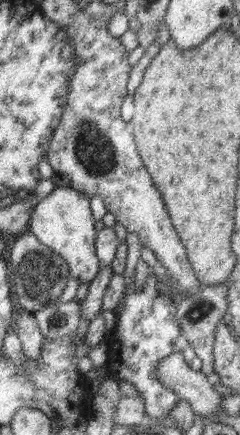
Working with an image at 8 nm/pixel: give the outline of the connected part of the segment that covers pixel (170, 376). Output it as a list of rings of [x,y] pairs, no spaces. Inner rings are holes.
[[[182,352],[163,357],[157,365],[158,379],[178,394],[180,400],[187,401],[197,415],[217,415],[222,409],[223,397],[212,388],[207,374],[194,371],[185,362]]]

